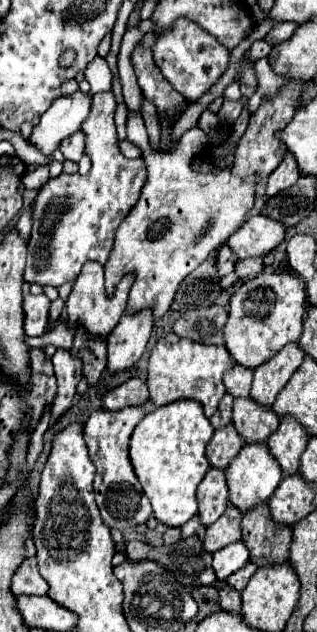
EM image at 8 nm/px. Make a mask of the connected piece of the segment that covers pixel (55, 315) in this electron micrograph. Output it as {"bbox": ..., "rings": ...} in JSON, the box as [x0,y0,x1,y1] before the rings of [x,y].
{"bbox":[47,298,65,330],"rings":[[[57,298],[57,300],[51,302],[51,306],[49,306],[49,324],[47,324],[47,330],[59,320],[59,316],[61,316],[61,312],[63,312],[63,306],[65,306],[65,302],[63,302],[61,298]]]}

